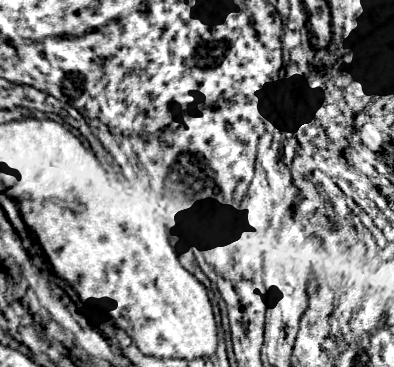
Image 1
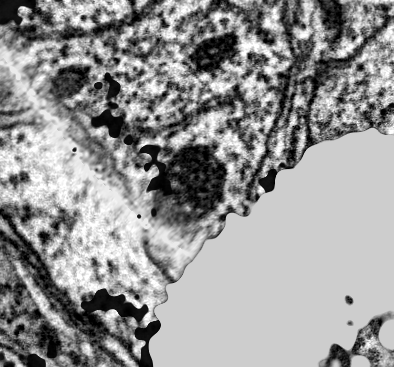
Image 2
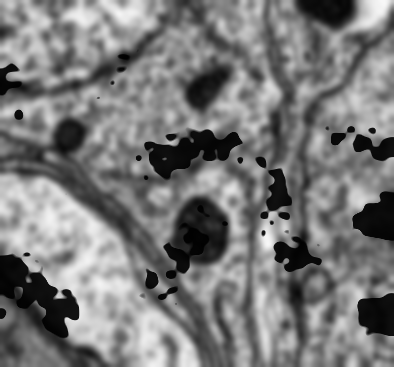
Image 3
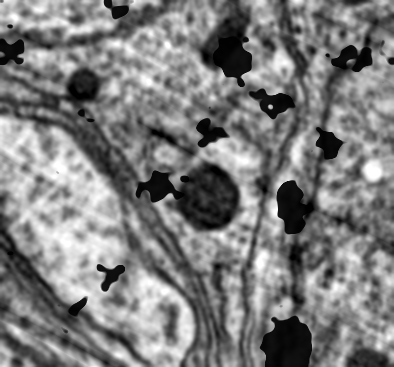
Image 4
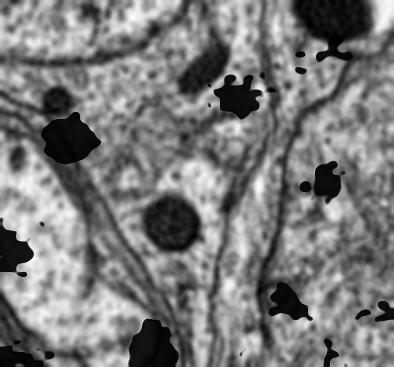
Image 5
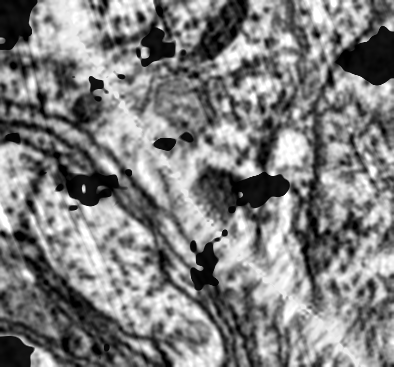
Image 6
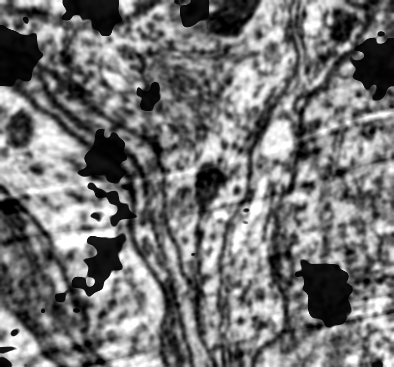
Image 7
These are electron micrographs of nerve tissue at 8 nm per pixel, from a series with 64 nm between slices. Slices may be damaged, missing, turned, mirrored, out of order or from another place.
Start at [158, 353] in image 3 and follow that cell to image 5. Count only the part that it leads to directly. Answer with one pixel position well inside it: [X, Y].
[30, 236]

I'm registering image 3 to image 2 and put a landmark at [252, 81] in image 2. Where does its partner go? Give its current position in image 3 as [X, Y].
[246, 121]

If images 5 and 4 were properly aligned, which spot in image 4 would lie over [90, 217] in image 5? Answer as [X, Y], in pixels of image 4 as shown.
[123, 196]

